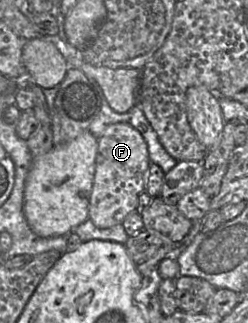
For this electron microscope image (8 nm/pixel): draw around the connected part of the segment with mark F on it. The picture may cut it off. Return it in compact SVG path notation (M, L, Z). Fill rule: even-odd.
M125 122L110 124L98 139L95 174L89 199L89 218L101 229L122 224L125 217L134 211L139 195L145 190L145 181L150 165L148 147L141 133Z

